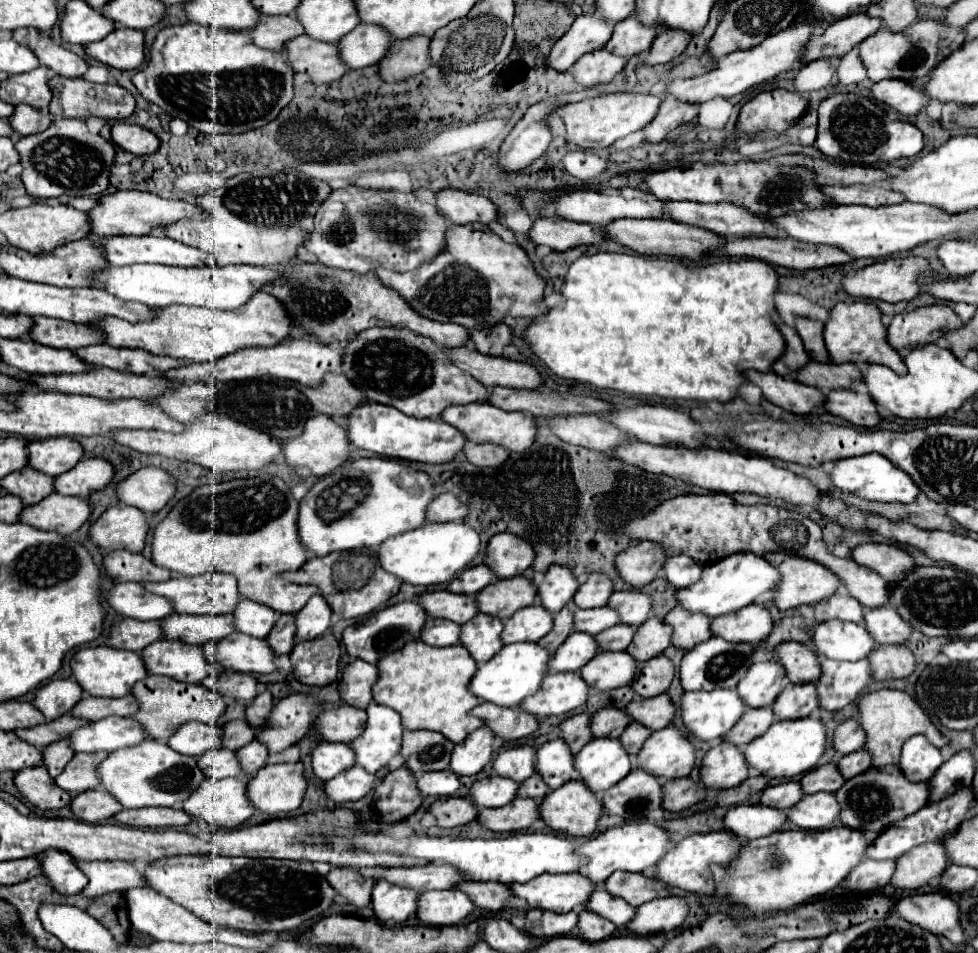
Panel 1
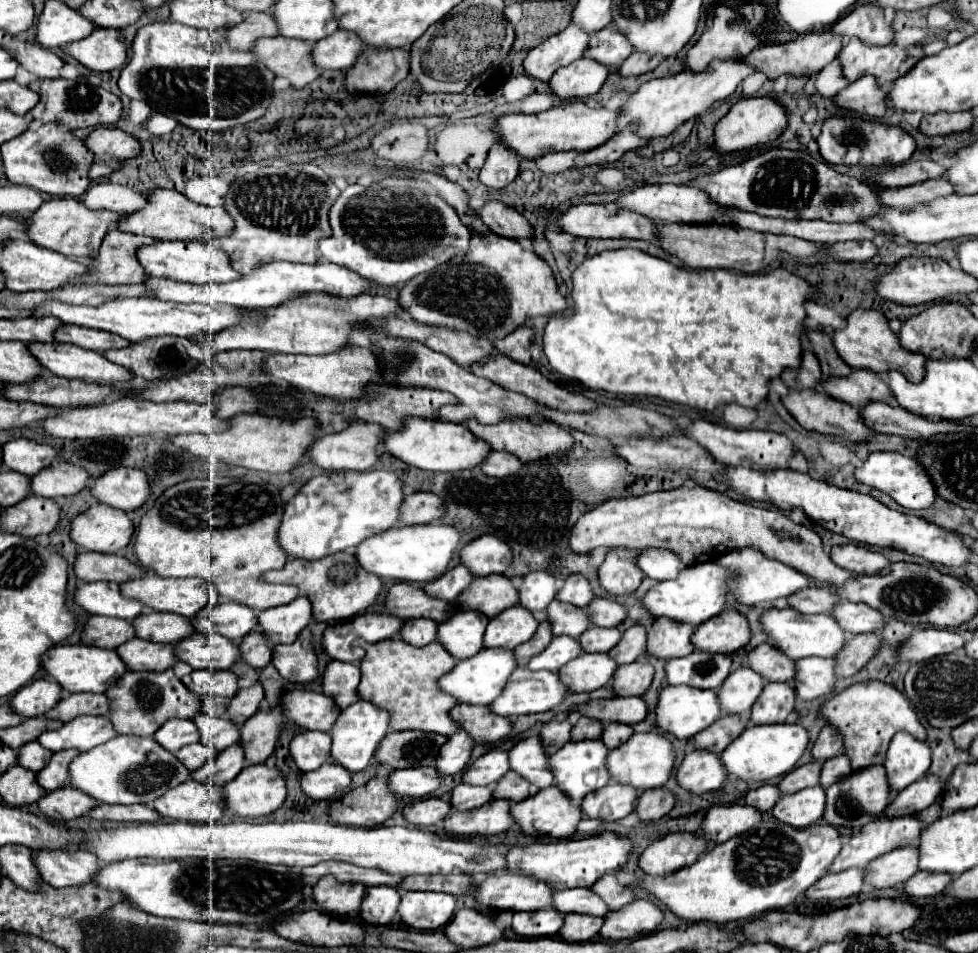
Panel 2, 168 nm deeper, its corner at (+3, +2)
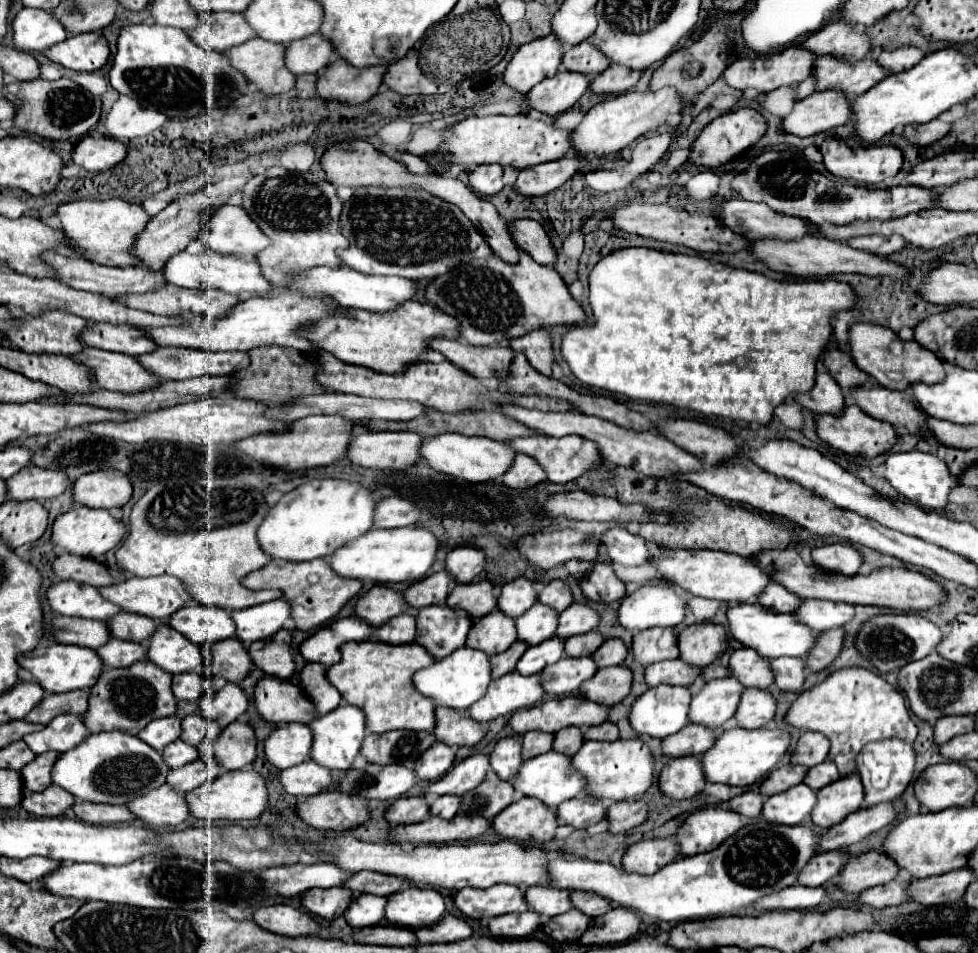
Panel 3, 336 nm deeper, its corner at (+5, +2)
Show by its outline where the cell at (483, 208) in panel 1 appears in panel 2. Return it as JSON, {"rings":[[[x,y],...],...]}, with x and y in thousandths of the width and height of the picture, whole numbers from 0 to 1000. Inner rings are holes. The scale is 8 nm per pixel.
{"rings":[[[500,210],[486,225],[506,246],[512,246],[512,248],[525,250],[525,252],[543,250],[541,233],[527,218],[522,218],[522,216],[514,214],[514,212]]]}

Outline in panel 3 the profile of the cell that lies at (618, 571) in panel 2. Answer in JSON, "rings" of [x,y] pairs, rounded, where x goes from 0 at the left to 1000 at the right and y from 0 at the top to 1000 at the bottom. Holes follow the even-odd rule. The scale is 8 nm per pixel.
{"rings":[[[606,592],[606,598],[596,604],[596,623],[606,632],[629,632],[639,625],[639,613],[629,604],[623,592]]]}

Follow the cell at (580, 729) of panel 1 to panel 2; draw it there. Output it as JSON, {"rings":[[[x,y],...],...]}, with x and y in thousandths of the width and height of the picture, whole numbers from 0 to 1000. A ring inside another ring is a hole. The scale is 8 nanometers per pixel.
{"rings":[[[561,756],[553,764],[553,776],[561,791],[567,791],[574,783],[584,779],[584,758],[582,756]]]}

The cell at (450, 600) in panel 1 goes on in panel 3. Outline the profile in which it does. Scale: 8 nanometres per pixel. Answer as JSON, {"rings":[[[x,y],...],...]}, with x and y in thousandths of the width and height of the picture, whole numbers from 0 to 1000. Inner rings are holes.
{"rings":[[[381,615],[373,625],[369,625],[363,634],[363,646],[375,651],[379,657],[390,657],[402,646],[416,640],[412,625],[396,615]]]}

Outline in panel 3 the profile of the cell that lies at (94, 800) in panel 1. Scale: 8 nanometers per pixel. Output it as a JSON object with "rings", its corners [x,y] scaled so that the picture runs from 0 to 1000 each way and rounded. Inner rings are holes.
{"rings":[[[52,823],[44,831],[38,833],[26,833],[21,839],[21,846],[34,854],[34,856],[62,856],[69,848],[73,848],[77,837],[69,833],[69,829]]]}

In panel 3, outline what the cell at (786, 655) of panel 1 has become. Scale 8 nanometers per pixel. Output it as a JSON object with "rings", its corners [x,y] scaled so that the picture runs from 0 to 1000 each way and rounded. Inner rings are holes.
{"rings":[[[756,680],[745,690],[745,701],[749,711],[756,711],[756,716],[762,722],[786,722],[790,718],[790,707],[786,701],[786,693],[778,690],[768,680]]]}

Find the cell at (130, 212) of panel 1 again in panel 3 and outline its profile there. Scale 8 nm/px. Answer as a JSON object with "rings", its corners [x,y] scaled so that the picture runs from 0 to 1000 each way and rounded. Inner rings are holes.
{"rings":[[[226,216],[206,235],[203,250],[212,260],[224,267],[244,267],[246,271],[261,271],[277,252],[265,241],[257,227],[246,216]]]}

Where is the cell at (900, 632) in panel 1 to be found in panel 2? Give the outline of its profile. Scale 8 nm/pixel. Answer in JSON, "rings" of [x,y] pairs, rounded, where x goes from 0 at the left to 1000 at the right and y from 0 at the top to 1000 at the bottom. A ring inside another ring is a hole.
{"rings":[[[858,632],[852,640],[852,648],[868,665],[899,663],[905,655],[905,646],[882,632]]]}

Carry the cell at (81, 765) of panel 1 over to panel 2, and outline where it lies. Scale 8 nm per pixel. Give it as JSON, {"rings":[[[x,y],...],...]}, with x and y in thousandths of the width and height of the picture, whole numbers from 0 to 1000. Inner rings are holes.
{"rings":[[[62,787],[62,789],[56,789],[52,800],[38,812],[38,821],[48,829],[48,831],[54,831],[54,829],[60,829],[60,827],[66,827],[73,823],[73,816],[71,816],[71,800],[79,795],[79,787]]]}

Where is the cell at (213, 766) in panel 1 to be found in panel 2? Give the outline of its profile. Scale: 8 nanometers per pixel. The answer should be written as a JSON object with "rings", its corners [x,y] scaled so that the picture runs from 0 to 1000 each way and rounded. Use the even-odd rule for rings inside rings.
{"rings":[[[201,779],[201,781],[195,781],[195,783],[185,785],[179,793],[181,793],[189,804],[193,804],[195,810],[199,810],[199,808],[203,808],[210,800],[222,795],[222,789],[216,787],[214,783],[206,781],[206,779]]]}

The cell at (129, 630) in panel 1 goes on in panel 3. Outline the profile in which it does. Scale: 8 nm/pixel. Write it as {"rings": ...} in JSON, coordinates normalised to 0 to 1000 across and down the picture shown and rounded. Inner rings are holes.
{"rings":[[[56,646],[52,653],[52,663],[60,676],[79,676],[93,682],[99,682],[113,672],[111,659],[105,651]]]}

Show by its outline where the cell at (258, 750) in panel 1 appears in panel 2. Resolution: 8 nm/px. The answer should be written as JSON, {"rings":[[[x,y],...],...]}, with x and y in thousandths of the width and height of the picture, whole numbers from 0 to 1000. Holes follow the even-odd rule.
{"rings":[[[242,781],[230,785],[228,789],[222,791],[220,797],[214,797],[208,806],[195,810],[197,818],[203,821],[214,821],[221,823],[232,823],[236,821],[248,806],[253,804],[253,795],[251,795],[251,787]]]}

